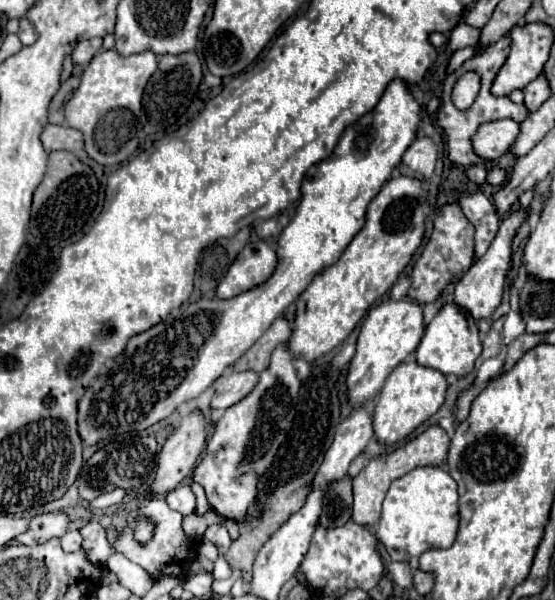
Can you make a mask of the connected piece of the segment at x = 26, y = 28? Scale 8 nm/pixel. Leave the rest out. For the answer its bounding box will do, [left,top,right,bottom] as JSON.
[17,19,37,45]

